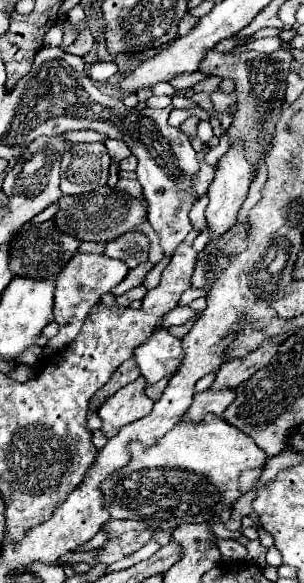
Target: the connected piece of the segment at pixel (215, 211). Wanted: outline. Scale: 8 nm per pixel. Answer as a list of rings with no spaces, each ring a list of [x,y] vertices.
[[[239,139],[235,145],[229,147],[229,151],[219,159],[217,163],[217,171],[215,171],[215,179],[207,191],[209,195],[209,205],[205,211],[207,223],[211,227],[211,235],[219,235],[225,233],[229,227],[233,227],[233,223],[237,221],[237,211],[241,209],[243,201],[247,199],[247,189],[251,183],[251,163],[245,155],[245,147],[243,141]]]

